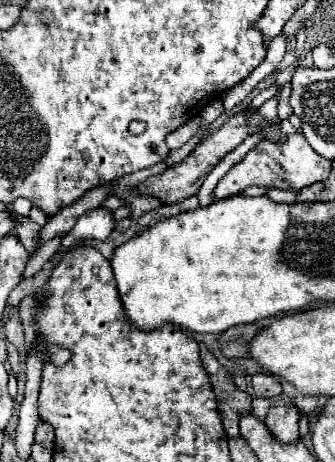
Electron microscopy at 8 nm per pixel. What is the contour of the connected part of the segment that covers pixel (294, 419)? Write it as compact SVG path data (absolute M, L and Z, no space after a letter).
M274 401L264 423L278 441L292 443L300 439L298 419L300 419L300 411L292 401Z

